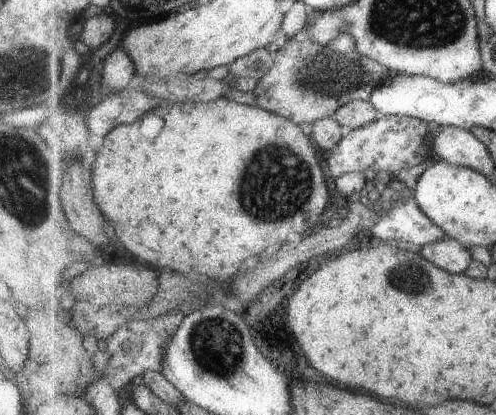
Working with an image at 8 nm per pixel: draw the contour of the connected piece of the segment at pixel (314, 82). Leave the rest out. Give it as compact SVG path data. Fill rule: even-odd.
M342 34L328 46L315 43L308 36L297 36L276 53L272 69L254 88L258 106L289 118L298 124L313 124L333 117L338 109L352 101L368 101L373 90L387 77L395 75L383 64L360 56L356 39Z

